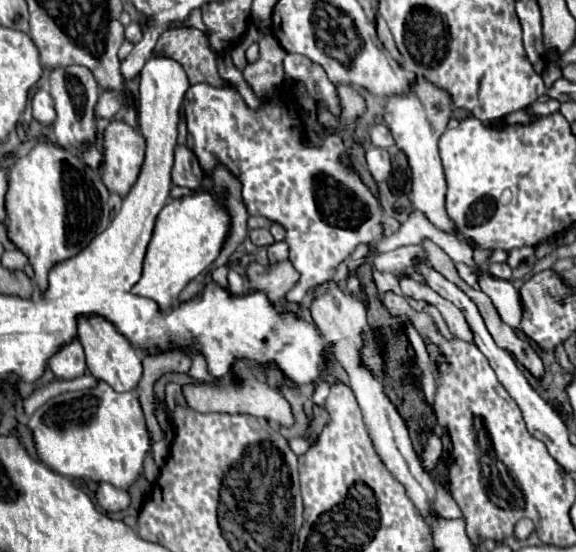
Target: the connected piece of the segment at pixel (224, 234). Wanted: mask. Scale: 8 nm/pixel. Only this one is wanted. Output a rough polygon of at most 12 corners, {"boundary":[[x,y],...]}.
{"boundary":[[216,194],[170,200],[130,292],[162,314],[216,260],[230,216]]}

